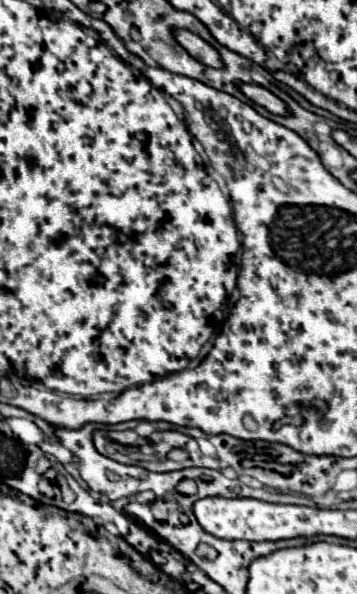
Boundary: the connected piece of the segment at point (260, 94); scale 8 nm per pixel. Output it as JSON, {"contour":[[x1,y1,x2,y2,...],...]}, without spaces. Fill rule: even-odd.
{"contour":[[252,83,252,85,240,85,240,91,242,91,248,99,252,99,256,105,268,109,268,111,274,113,274,115,290,115,288,105,286,105,282,99,278,99,274,93,270,93,268,89,264,89,264,87,260,87,260,85,254,85,254,83]]}

